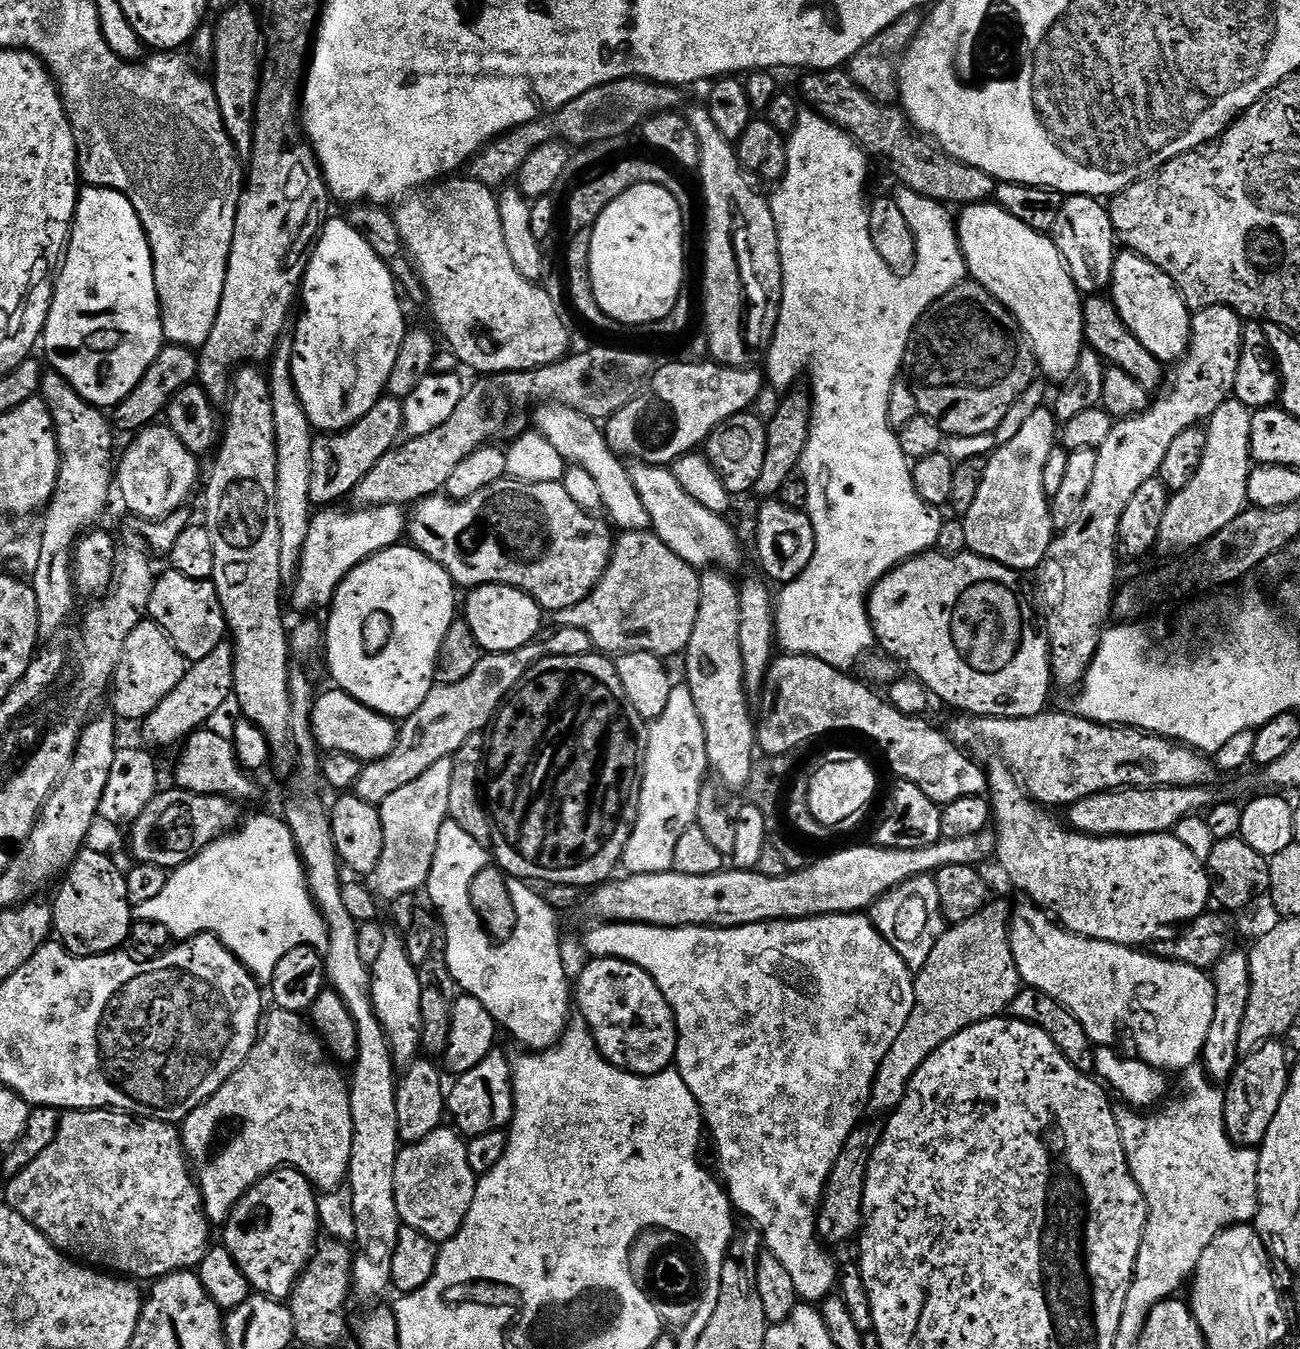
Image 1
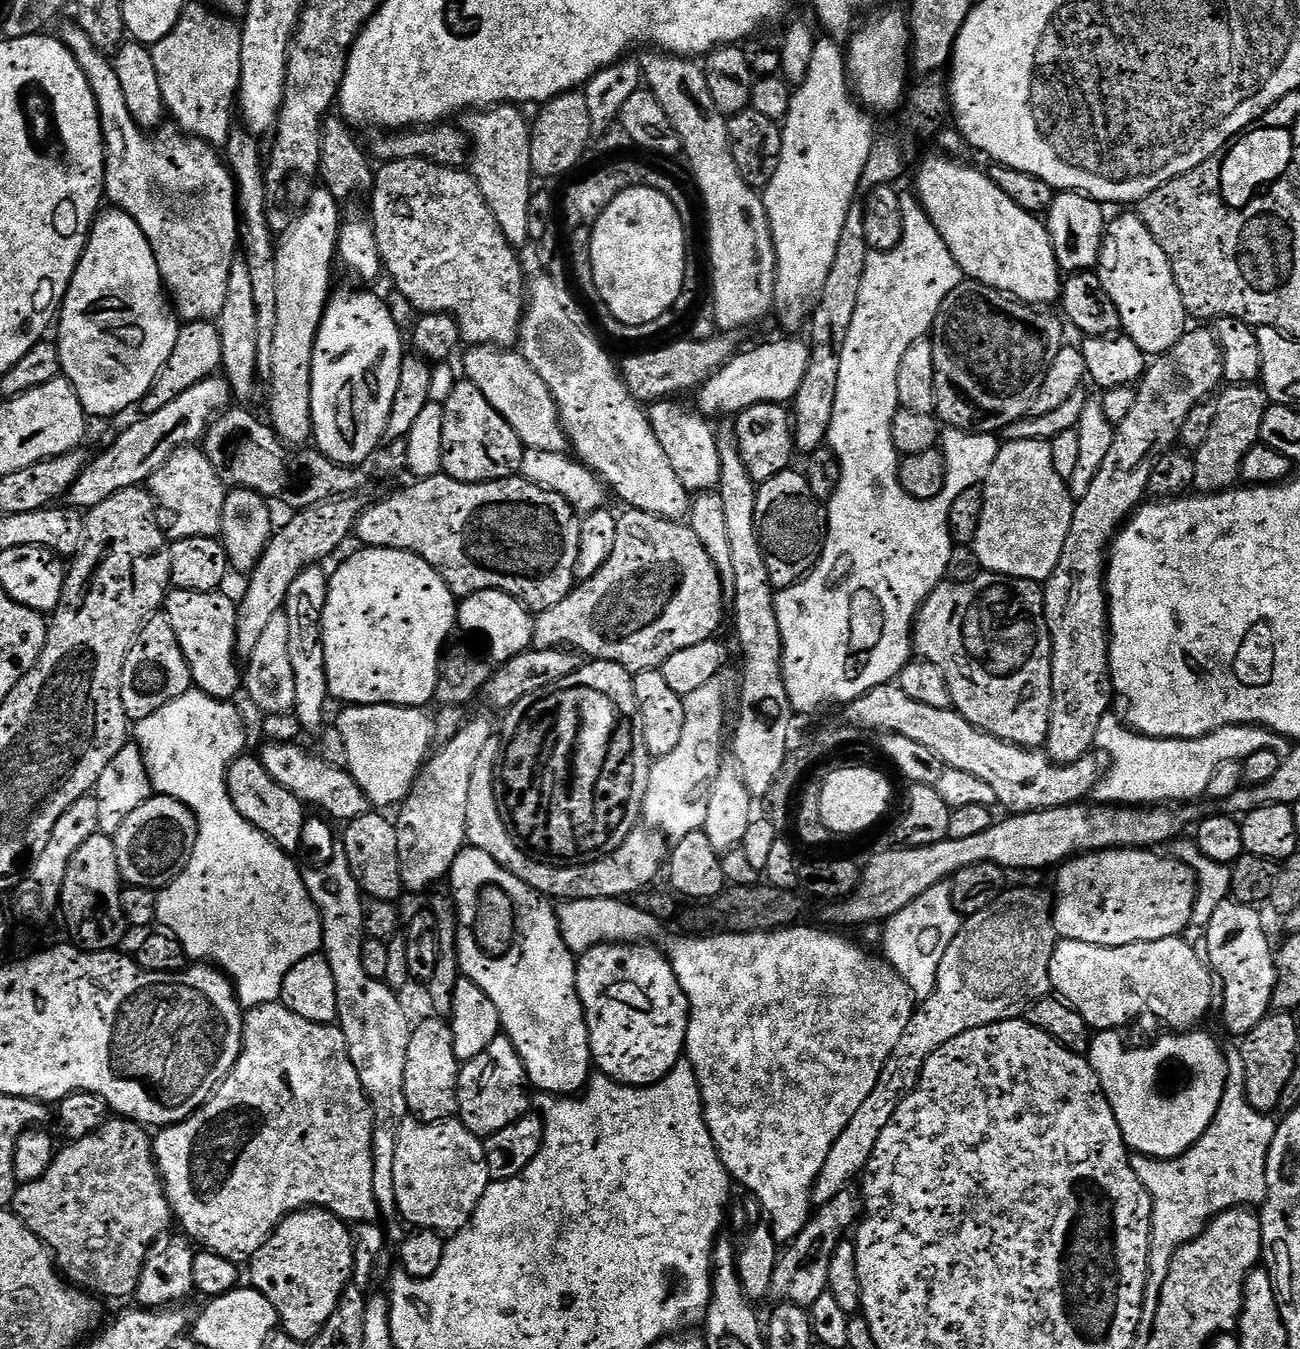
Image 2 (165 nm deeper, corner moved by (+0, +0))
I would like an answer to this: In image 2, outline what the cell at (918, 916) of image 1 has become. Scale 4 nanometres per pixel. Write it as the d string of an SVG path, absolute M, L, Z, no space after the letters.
M951 883L935 884L926 890L926 894L918 894L910 906L898 910L883 925L884 952L882 956L887 963L906 982L917 1001L924 1001L934 994L934 986L938 982L938 966L942 962L942 954L946 954L946 946L954 942L960 933L962 917L952 901Z

